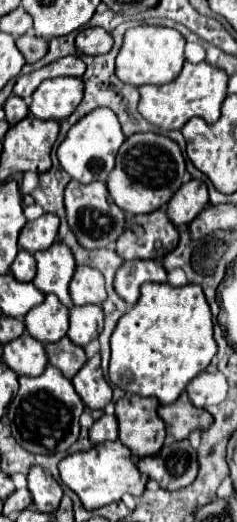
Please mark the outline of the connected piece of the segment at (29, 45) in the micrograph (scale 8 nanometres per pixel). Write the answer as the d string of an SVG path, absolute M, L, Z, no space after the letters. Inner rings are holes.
M26 33L26 35L22 35L22 37L16 39L16 47L24 55L26 63L34 63L34 61L38 61L38 59L42 59L46 55L48 41L36 37L34 33Z

